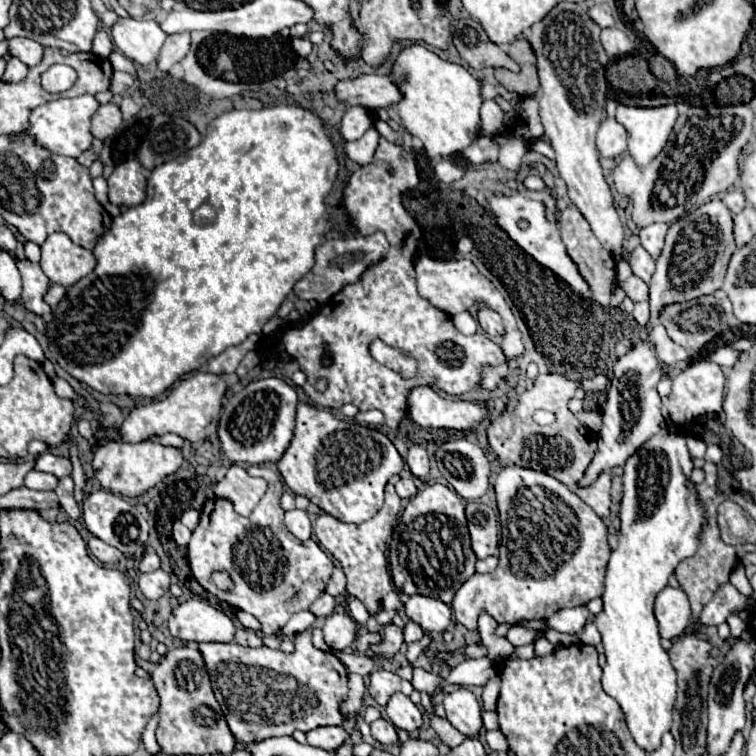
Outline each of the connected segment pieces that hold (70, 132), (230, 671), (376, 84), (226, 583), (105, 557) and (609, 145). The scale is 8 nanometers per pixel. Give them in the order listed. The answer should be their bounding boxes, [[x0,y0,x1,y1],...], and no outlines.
[[25,94,99,158],[199,630,357,744],[335,74,399,110],[211,570,233,592],[89,536,123,564],[597,118,627,158]]

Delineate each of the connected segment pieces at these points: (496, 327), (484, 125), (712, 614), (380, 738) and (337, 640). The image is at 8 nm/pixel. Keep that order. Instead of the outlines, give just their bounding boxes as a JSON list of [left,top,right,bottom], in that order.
[[477,308,505,336],[479,100,503,136],[697,582,747,626],[371,720,399,746],[323,612,357,650]]

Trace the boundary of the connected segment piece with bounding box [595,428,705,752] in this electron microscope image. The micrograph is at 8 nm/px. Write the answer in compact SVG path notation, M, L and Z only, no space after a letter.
M663 428L655 434L623 468L619 546L611 552L607 564L603 612L595 616L595 626L603 636L607 658L603 668L603 690L623 708L635 742L645 752L653 752L659 746L663 732L671 728L677 692L675 668L659 642L661 636L653 614L653 602L657 592L667 586L675 566L683 558L695 554L705 512L697 500L695 488L689 484L693 462L687 452L685 436L677 434L675 428Z

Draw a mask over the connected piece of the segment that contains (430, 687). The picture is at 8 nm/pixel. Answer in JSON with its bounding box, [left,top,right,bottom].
[411,668,447,696]

